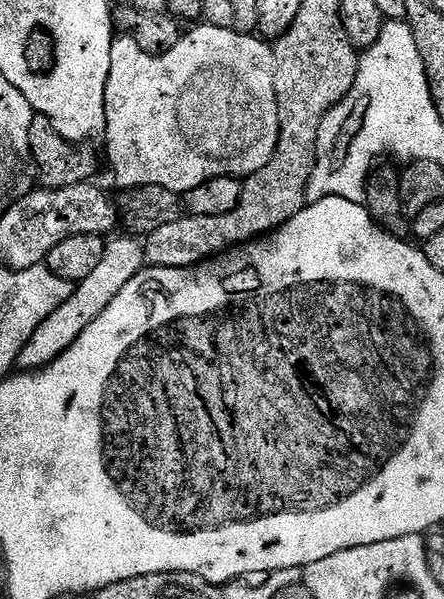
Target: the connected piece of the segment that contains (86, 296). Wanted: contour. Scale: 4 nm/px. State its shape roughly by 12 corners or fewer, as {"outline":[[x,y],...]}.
{"outline":[[109,237],[98,268],[38,324],[18,366],[50,366],[145,269],[143,245]]}

